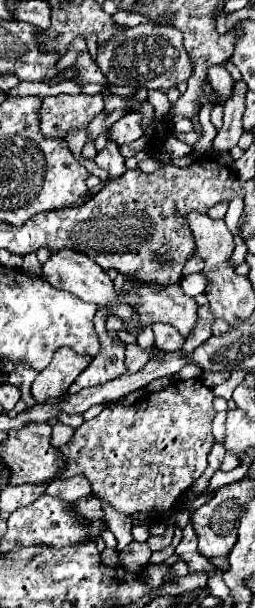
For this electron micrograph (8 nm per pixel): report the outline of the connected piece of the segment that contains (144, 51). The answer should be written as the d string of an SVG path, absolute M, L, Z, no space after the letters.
M140 24L116 34L98 46L96 64L114 86L170 90L178 82L186 82L190 78L190 58L182 46L182 34L172 26L160 24Z

